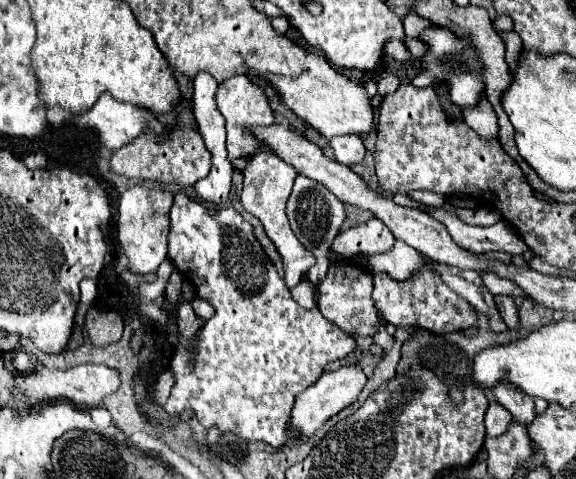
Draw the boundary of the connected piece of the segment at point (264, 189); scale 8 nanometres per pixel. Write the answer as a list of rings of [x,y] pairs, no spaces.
[[[262,150],[260,154],[252,156],[248,166],[244,168],[244,190],[242,190],[242,206],[246,212],[254,214],[262,224],[264,224],[264,230],[266,234],[270,236],[270,240],[276,244],[280,256],[282,256],[282,262],[284,262],[284,280],[286,280],[286,286],[288,288],[294,288],[304,276],[306,272],[316,264],[316,258],[312,256],[310,250],[306,250],[298,238],[294,236],[294,232],[290,230],[290,224],[288,224],[288,218],[286,218],[286,200],[292,192],[292,184],[298,176],[296,168],[292,168],[290,164],[282,162],[282,158],[276,154],[276,152],[270,152],[270,150]]]

